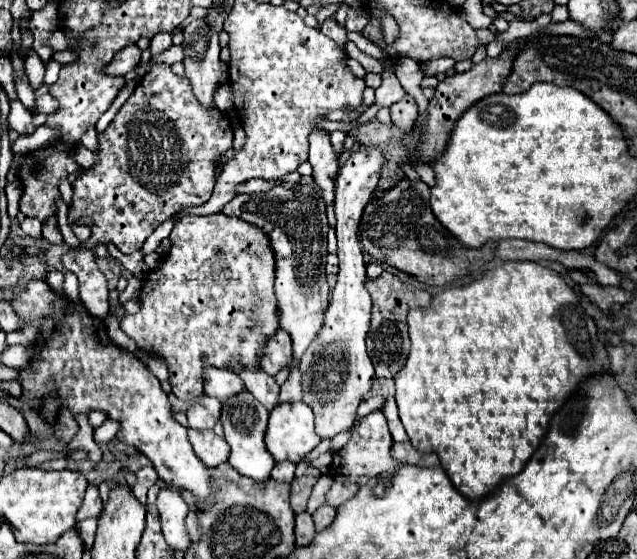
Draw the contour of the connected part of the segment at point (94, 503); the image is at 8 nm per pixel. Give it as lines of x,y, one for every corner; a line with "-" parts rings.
89,485
87,493
85,493
85,501
83,501
81,509
77,511
77,523
83,519
89,519
89,517
99,517
101,511
103,511
103,503
99,499
99,491
95,485

